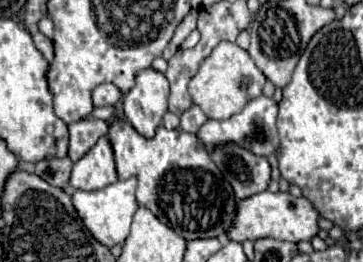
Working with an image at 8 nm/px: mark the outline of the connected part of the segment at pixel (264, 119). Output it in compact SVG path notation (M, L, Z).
M256 97L252 99L238 115L230 117L230 119L224 119L224 121L206 121L202 125L202 129L198 131L198 139L206 145L208 151L212 151L216 145L222 145L222 143L228 143L228 141L234 141L236 145L256 153L256 155L262 155L262 157L268 157L270 153L276 151L278 147L278 131L276 131L276 115L278 115L278 103L272 99L272 97Z

